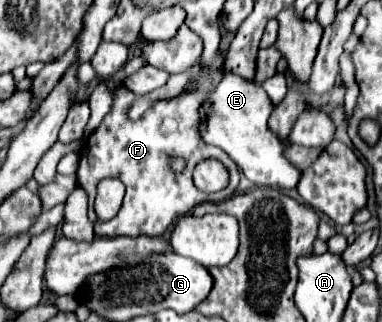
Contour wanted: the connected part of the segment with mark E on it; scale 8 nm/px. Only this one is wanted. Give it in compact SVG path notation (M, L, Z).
M224 74L220 84L206 94L206 102L206 118L198 126L204 144L222 148L244 172L244 176L258 186L284 190L296 188L300 172L282 156L284 144L276 138L276 134L268 130L268 116L274 106L270 104L262 86L234 74Z

